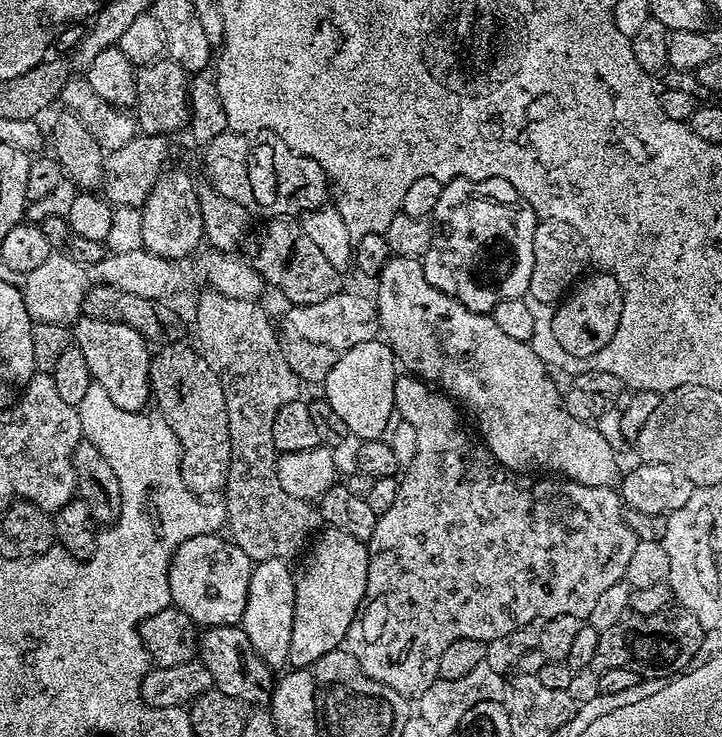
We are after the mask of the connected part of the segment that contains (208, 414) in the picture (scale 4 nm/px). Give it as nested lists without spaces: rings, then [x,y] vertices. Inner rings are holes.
[[[169,343],[160,353],[153,355],[148,361],[148,386],[151,399],[154,401],[155,411],[159,419],[180,440],[180,477],[185,487],[192,495],[199,498],[208,498],[211,492],[219,493],[224,486],[224,479],[228,473],[230,460],[230,442],[228,441],[228,419],[226,418],[226,404],[222,398],[222,386],[206,366],[195,347],[187,348],[184,344]]]

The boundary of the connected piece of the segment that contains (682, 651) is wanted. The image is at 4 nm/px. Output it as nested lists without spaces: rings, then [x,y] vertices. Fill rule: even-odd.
[[[679,606],[645,616],[629,611],[600,633],[591,669],[597,674],[606,670],[634,670],[634,674],[645,680],[665,679],[678,674],[690,662],[702,645],[704,633],[698,618]]]

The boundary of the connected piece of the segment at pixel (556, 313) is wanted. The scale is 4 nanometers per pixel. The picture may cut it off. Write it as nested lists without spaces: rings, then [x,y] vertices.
[[[597,271],[595,275],[585,275],[555,305],[552,314],[552,329],[558,346],[562,346],[566,354],[574,354],[578,358],[596,356],[598,350],[602,350],[602,346],[614,338],[614,330],[618,330],[618,318],[622,318],[624,291],[618,286],[616,277],[602,271]]]

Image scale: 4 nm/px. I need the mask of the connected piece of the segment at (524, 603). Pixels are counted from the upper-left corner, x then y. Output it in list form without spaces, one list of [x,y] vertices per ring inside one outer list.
[[[397,375],[394,382],[394,402],[399,419],[414,426],[418,437],[418,454],[414,454],[414,458],[406,465],[404,480],[402,476],[399,481],[398,498],[394,498],[394,506],[390,506],[386,514],[378,517],[374,534],[366,542],[368,546],[366,594],[360,611],[356,613],[348,631],[346,651],[355,658],[358,666],[362,666],[364,673],[374,682],[382,682],[390,686],[390,690],[398,690],[398,694],[402,694],[405,698],[418,698],[438,679],[438,658],[442,658],[442,650],[446,650],[450,642],[458,642],[458,638],[474,638],[487,642],[494,638],[502,638],[502,634],[510,634],[510,630],[518,630],[518,626],[526,626],[535,620],[545,621],[552,616],[562,614],[587,618],[590,610],[594,610],[598,597],[609,586],[624,580],[626,566],[634,554],[637,538],[634,530],[623,521],[623,512],[626,508],[615,487],[586,486],[567,478],[535,480],[532,477],[535,475],[521,474],[513,472],[511,468],[503,468],[483,443],[475,439],[472,441],[468,437],[467,430],[460,425],[461,409],[443,392],[429,386],[419,376]]]

